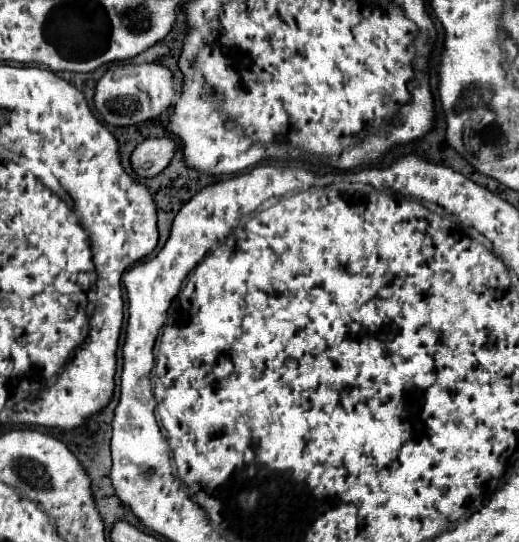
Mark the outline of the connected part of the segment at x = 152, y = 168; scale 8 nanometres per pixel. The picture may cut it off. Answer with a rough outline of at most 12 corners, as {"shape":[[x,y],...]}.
{"shape":[[173,137],[145,139],[131,155],[139,177],[155,177],[175,157]]}

